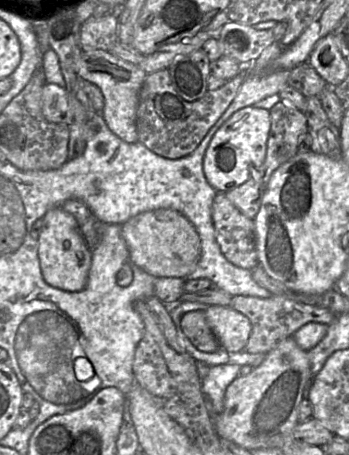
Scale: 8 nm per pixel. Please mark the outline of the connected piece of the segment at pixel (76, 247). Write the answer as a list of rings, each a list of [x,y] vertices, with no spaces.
[[[62,207],[50,209],[43,217],[43,228],[38,237],[38,257],[43,279],[52,287],[69,292],[83,290],[88,282],[92,250],[80,232],[76,218]]]

